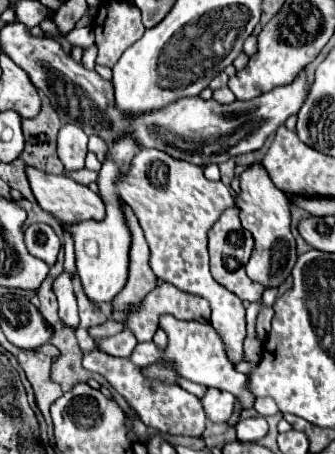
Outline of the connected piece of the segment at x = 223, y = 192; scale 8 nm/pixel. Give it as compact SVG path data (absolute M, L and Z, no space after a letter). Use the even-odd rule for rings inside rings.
M142 149L134 161L128 177L118 185L120 197L136 213L150 245L150 267L158 279L176 285L178 289L204 297L212 307L210 323L222 335L230 361L244 359L242 341L246 337L244 305L238 297L226 291L210 275L206 235L220 219L222 211L234 205L228 187L222 181L210 181L194 163L174 159L158 149Z

